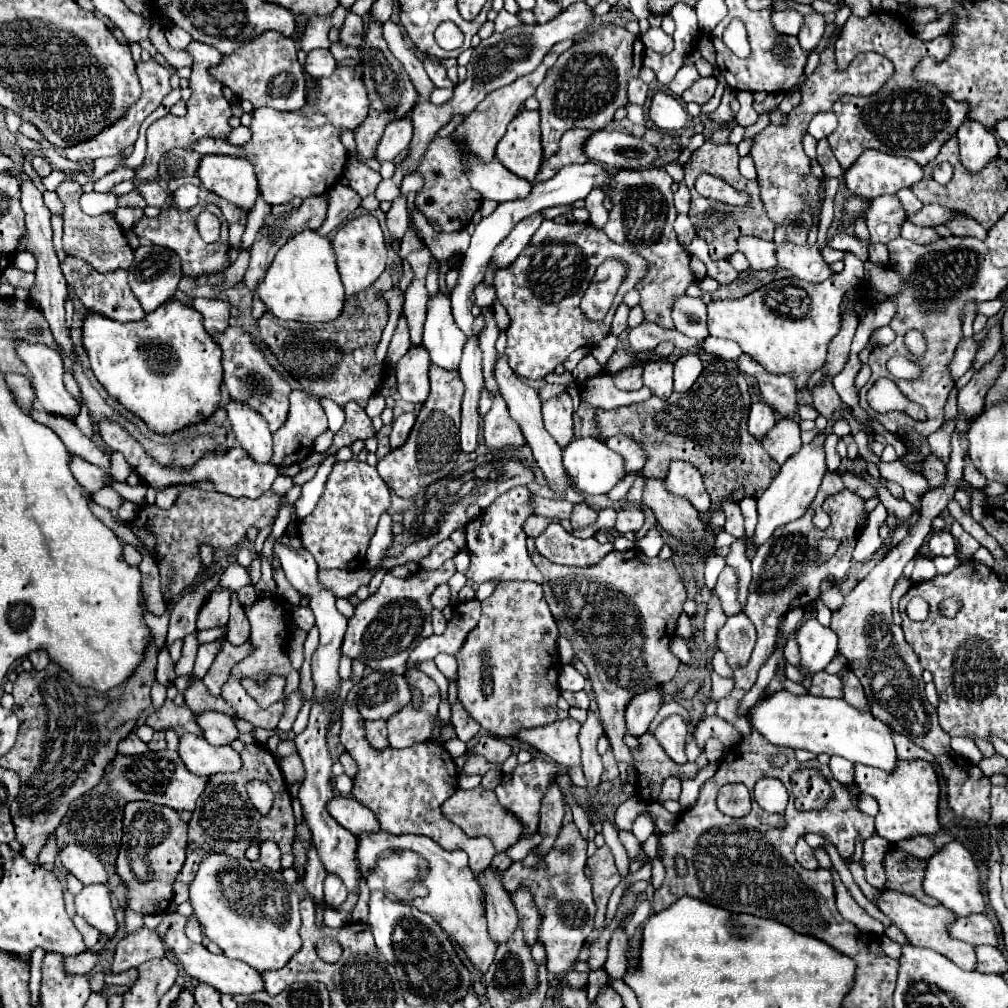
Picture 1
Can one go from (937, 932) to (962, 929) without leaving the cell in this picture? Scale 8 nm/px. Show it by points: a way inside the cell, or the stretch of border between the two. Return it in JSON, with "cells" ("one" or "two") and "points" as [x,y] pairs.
{"cells":"two","points":[[956,916],[954,923],[950,925],[950,935],[952,937],[955,937],[957,940],[968,942],[969,944],[972,944],[974,947]]}

